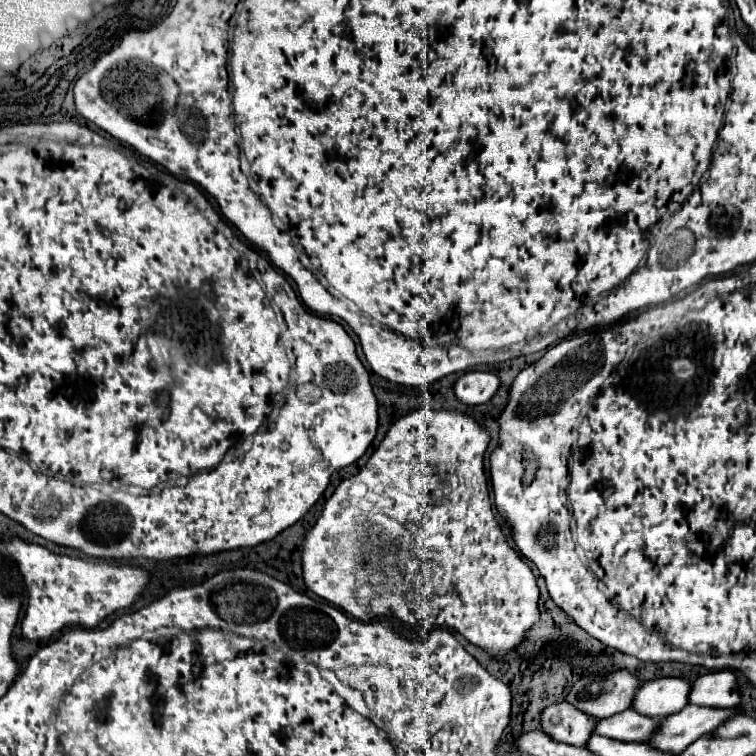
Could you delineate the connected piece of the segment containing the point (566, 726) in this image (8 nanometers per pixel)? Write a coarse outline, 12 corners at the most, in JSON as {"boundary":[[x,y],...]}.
{"boundary":[[560,702],[540,712],[552,740],[584,746],[596,718]]}

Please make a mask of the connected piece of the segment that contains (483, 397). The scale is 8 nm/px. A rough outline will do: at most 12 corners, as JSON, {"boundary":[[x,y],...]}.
{"boundary":[[466,372],[454,382],[462,404],[488,402],[500,380],[490,372]]}

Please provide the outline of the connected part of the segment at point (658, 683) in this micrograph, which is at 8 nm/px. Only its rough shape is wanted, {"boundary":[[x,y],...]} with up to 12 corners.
{"boundary":[[682,678],[644,682],[632,708],[664,718],[688,704]]}

